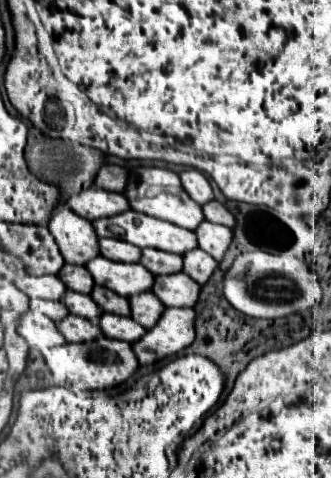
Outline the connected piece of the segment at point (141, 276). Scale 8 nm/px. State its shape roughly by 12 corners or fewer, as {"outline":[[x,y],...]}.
{"outline":[[96,257],[96,285],[122,297],[146,293],[154,275],[140,263]]}

